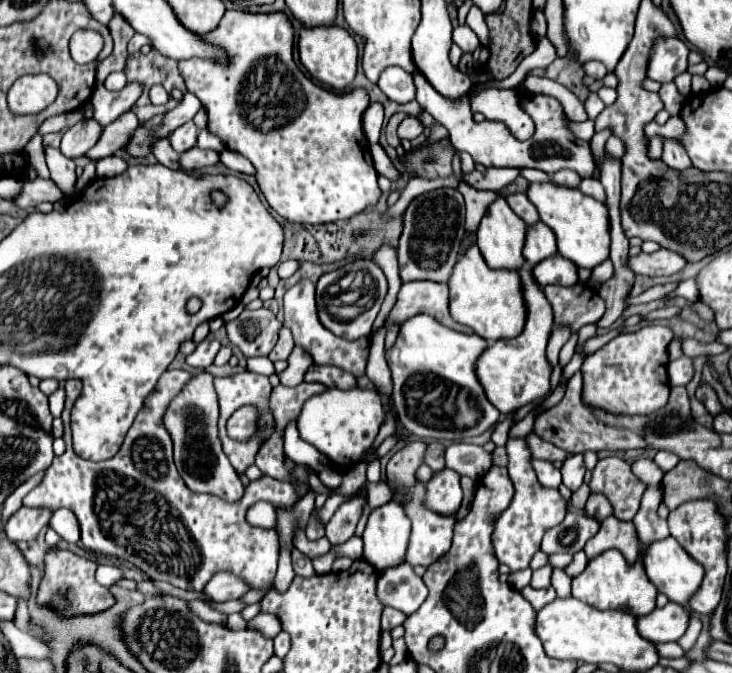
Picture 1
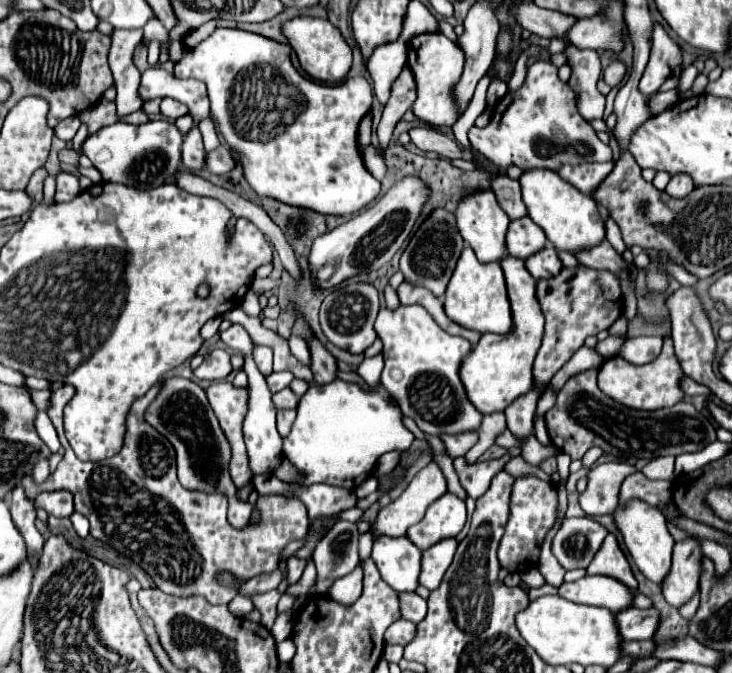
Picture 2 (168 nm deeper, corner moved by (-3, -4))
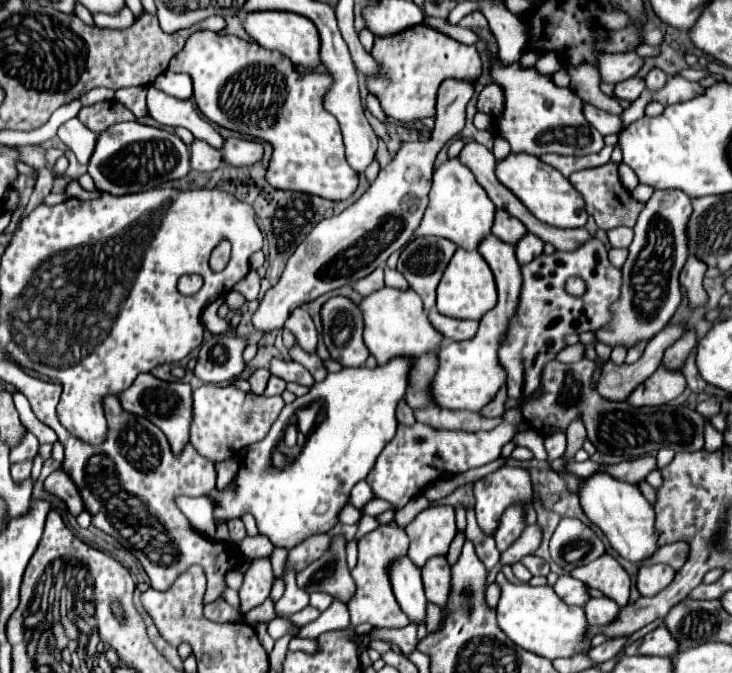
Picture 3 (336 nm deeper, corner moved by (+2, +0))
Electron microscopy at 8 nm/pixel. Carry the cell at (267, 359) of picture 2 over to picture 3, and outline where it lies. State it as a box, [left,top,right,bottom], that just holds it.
[248,368,270,396]

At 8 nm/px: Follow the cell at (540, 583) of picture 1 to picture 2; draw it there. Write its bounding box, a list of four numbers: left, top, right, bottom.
[521,568,545,588]

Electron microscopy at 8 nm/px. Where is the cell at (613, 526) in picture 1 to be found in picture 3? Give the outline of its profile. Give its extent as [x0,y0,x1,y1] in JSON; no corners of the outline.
[572,554,630,608]

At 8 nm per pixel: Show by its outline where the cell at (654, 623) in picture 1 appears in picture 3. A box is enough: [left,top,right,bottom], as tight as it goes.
[582,598,620,626]

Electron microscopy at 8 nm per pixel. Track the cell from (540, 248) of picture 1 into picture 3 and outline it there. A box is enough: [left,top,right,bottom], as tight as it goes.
[492,210,528,244]

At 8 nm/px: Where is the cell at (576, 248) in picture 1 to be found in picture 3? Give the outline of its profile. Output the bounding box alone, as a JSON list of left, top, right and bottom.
[496,154,588,228]

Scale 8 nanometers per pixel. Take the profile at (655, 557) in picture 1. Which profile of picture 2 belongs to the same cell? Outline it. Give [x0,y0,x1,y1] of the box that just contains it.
[615,500,673,584]

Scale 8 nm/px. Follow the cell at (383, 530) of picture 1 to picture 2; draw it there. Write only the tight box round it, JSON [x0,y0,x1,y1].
[373,538,421,592]

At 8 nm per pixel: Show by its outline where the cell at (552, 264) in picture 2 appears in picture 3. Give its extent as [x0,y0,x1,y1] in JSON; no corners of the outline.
[516,234,544,264]

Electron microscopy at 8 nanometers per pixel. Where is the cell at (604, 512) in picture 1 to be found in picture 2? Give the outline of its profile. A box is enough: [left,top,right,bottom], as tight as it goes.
[579,461,635,514]

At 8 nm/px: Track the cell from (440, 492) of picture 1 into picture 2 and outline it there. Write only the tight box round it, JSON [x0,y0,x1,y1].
[407,492,465,550]

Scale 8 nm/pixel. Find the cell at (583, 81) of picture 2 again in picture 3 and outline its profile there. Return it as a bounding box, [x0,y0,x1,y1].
[584,104,624,134]

